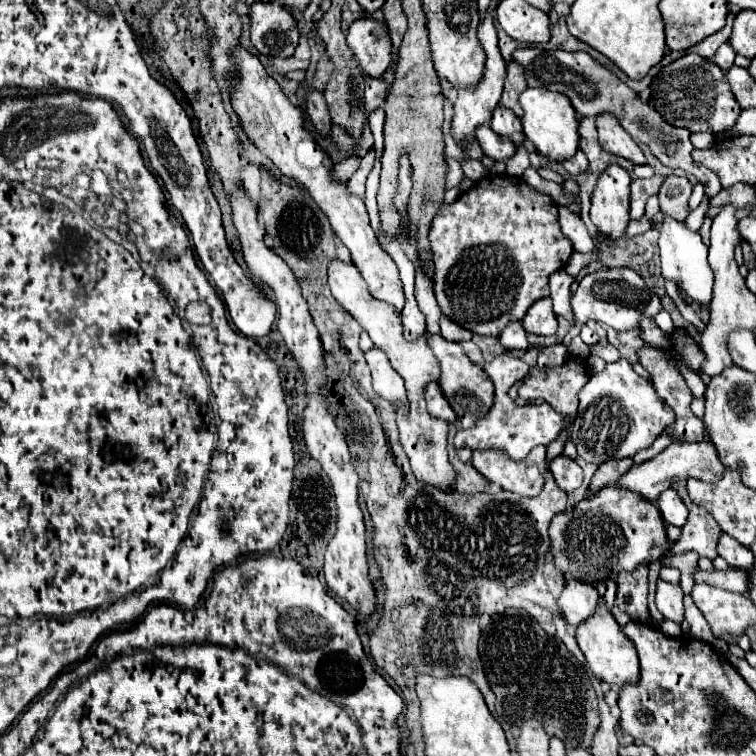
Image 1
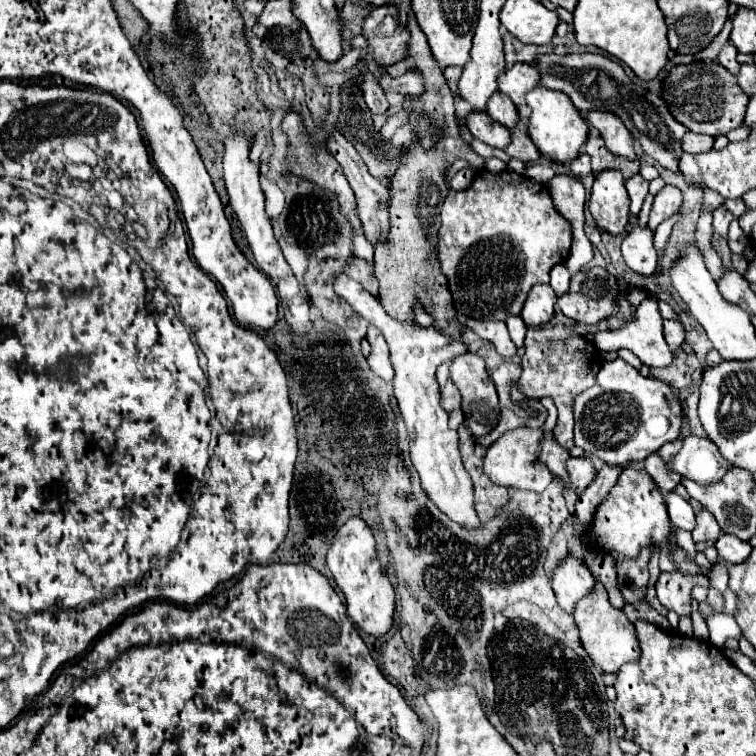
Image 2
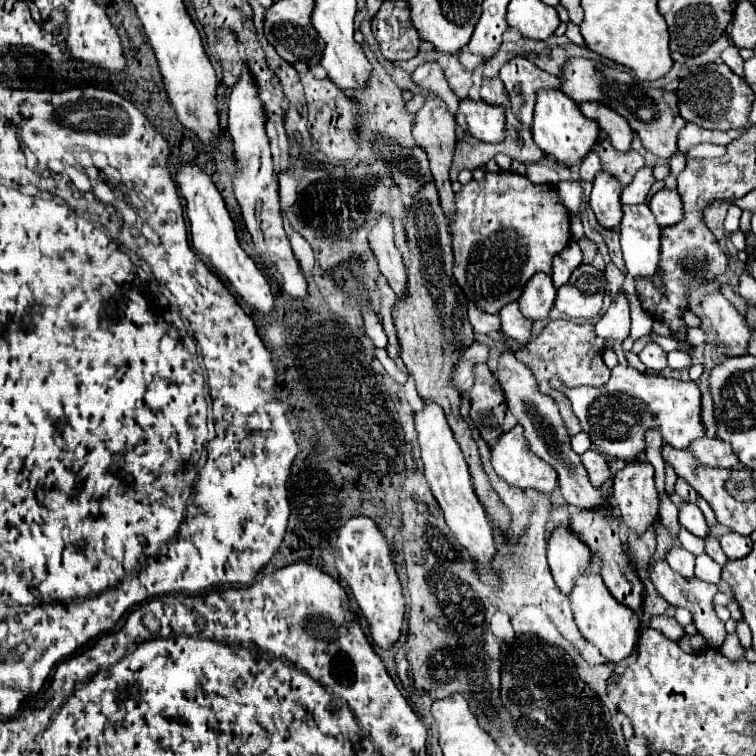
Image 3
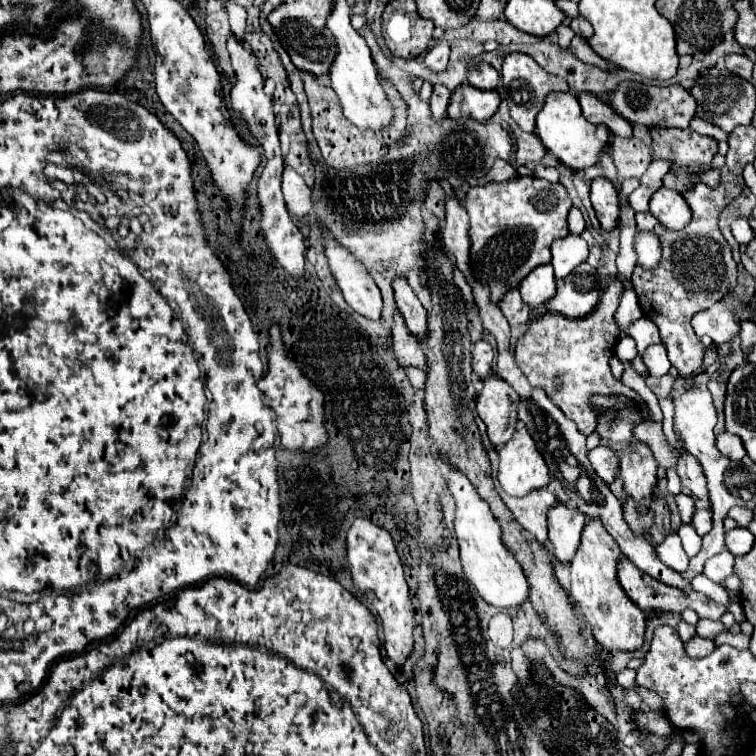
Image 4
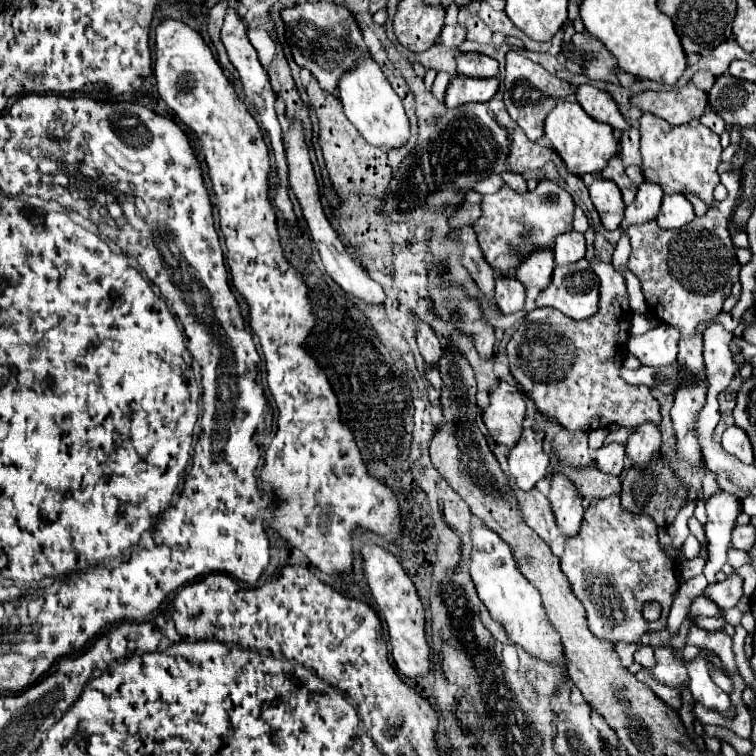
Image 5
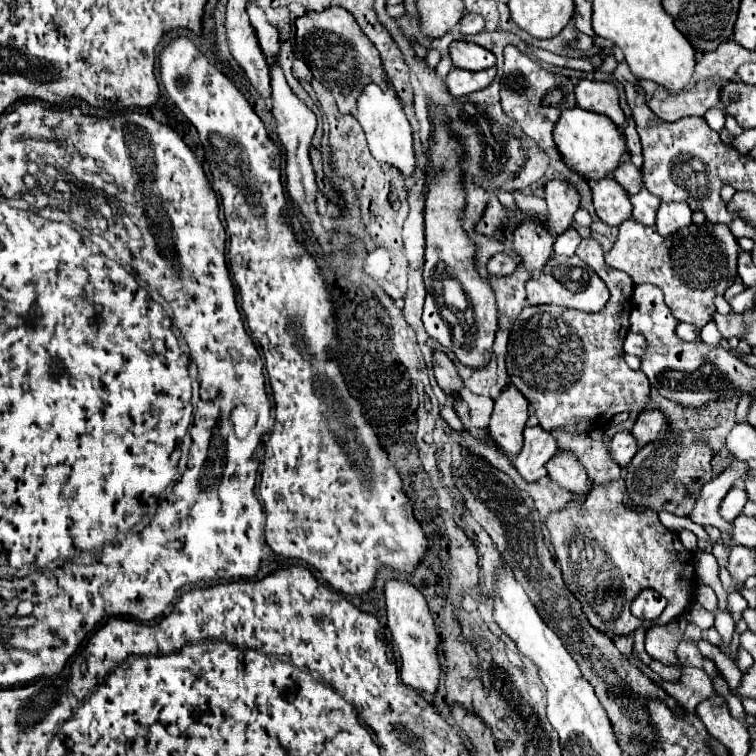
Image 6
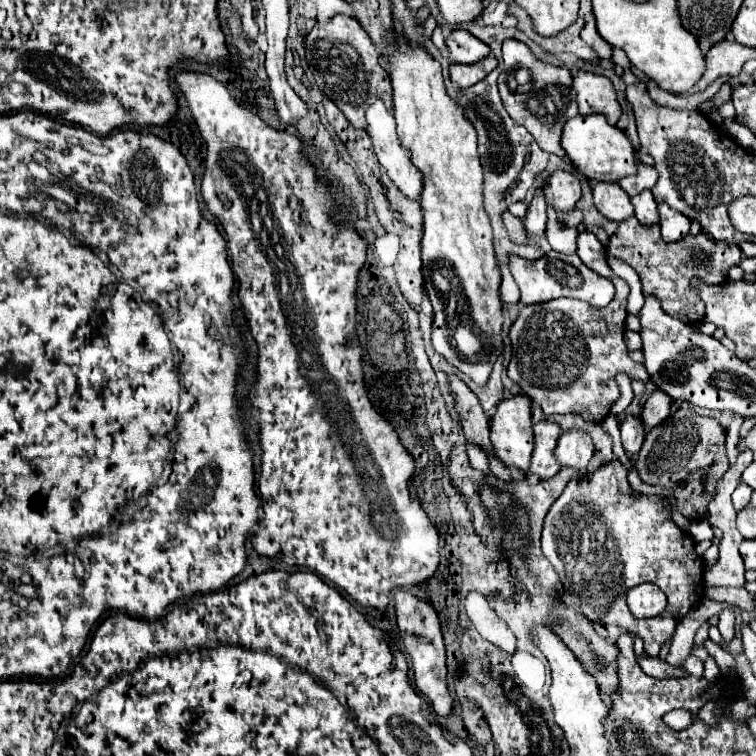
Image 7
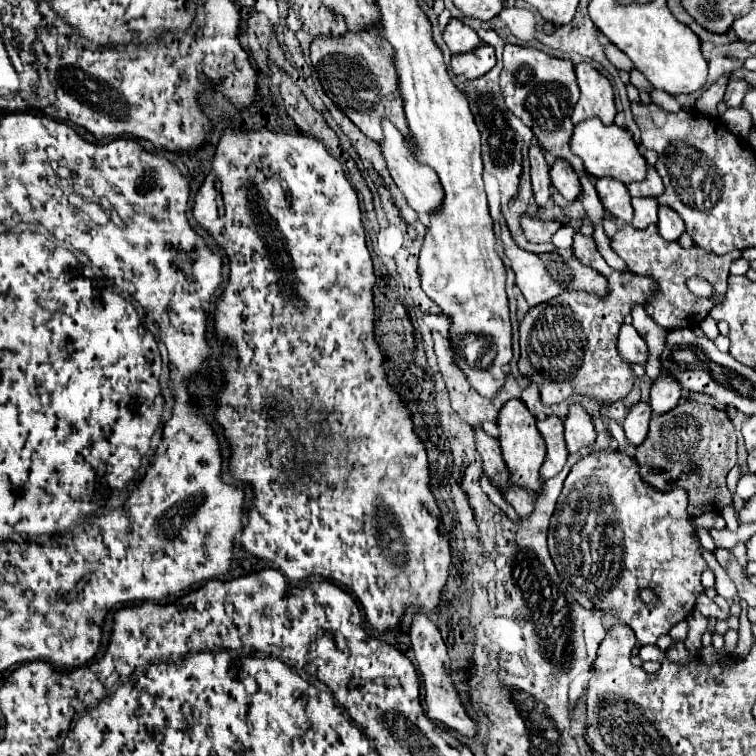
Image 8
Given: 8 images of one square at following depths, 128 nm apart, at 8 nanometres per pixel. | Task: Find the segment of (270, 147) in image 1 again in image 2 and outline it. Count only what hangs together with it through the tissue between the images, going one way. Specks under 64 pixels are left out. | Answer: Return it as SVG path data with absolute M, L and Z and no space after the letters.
M292 112L284 118L284 132L288 134L290 138L290 150L288 150L288 164L292 166L292 174L296 176L302 176L302 178L308 178L312 182L318 182L318 186L334 192L340 200L340 206L342 206L342 214L346 214L354 226L354 246L356 246L356 256L358 258L364 258L368 262L374 260L374 246L364 238L362 234L362 226L360 226L360 218L356 214L356 202L354 202L354 192L350 190L350 184L340 168L340 164L334 160L332 154L328 154L326 150L316 150L310 142L308 142L308 134L300 122L300 114Z

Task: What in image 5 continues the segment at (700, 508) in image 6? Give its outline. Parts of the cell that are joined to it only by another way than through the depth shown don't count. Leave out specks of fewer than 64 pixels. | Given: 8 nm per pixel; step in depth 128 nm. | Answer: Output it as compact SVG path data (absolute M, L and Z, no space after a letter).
M698 498L690 500L688 504L684 504L684 506L682 506L682 510L678 512L678 516L676 516L674 524L670 524L670 526L668 526L668 534L670 534L673 545L676 548L681 547L684 540L690 534L688 528L688 518L694 514L694 508L696 508L696 500L698 500Z

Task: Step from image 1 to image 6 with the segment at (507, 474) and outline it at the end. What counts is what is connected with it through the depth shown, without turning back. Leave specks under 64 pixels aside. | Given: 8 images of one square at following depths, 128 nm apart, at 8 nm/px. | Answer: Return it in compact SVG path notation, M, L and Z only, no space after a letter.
M540 426L524 430L524 448L512 460L514 468L526 482L536 482L546 476L546 462L558 452L556 438Z

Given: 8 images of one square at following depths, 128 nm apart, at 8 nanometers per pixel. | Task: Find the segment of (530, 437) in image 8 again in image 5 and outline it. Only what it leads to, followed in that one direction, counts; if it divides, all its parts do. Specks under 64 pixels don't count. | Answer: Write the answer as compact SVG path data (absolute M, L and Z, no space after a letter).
M500 382L500 386L490 392L490 406L484 410L482 418L494 442L514 448L522 434L524 412L526 404L518 386Z

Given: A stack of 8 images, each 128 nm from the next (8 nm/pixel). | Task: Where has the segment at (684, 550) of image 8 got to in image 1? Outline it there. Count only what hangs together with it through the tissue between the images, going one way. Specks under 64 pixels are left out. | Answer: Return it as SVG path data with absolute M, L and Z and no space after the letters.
M602 600L598 604L596 612L578 626L576 640L588 660L588 666L592 668L592 672L600 680L606 680L612 688L618 690L622 686L622 682L636 682L638 680L638 654L634 650L630 638L626 638L626 634L622 632L622 628L618 626L612 612L606 608L606 604Z

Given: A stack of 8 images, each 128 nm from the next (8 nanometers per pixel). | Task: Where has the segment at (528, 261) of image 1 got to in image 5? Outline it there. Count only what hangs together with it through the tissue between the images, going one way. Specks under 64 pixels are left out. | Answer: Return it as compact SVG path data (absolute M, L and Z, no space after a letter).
M542 180L534 192L516 194L508 186L500 192L484 196L482 200L482 218L474 224L478 234L480 248L486 256L486 262L500 270L502 274L514 272L516 266L536 248L536 246L554 246L558 234L572 230L574 220L574 200L560 188L556 182Z

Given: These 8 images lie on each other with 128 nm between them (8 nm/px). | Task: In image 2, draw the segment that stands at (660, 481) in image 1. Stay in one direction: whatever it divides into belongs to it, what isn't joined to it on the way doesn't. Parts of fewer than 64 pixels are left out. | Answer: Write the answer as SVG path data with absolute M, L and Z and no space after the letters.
M690 434L684 438L682 450L674 456L668 470L708 486L726 474L728 462L712 440Z

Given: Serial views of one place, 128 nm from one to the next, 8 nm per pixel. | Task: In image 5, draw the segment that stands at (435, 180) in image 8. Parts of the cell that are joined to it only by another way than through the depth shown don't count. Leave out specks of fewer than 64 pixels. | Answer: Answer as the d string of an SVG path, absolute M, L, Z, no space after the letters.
M364 54L358 60L358 66L340 78L338 92L340 92L340 100L344 104L346 116L358 128L358 132L364 136L364 140L368 144L386 148L386 150L394 150L394 148L402 148L408 142L410 124L408 124L408 116L404 114L402 100L398 98L398 94L394 92L394 88L386 80L384 72L380 70L380 66L374 62L374 58L370 54Z

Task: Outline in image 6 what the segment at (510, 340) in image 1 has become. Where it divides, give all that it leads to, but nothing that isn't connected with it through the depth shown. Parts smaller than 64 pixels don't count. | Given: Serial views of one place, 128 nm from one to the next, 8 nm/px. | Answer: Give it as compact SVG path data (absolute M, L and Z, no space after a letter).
M504 252L492 256L492 260L488 264L488 272L494 276L508 276L514 272L514 268L516 268L514 258L510 254L504 254Z

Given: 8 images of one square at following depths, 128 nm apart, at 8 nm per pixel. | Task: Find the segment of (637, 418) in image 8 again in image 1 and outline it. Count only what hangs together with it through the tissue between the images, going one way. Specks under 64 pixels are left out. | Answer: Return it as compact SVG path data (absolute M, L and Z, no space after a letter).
M558 456L550 462L550 472L554 474L554 480L556 484L564 490L564 492L574 492L582 480L584 480L584 474L582 474L582 468L572 460L572 458L566 458L566 456Z

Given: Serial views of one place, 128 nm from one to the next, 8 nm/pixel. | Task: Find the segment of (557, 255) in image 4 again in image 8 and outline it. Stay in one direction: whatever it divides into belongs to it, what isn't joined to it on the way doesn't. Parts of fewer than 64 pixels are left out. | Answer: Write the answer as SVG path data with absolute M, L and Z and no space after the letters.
M562 226L554 238L552 238L552 244L558 248L558 250L568 250L572 248L572 242L574 242L574 228L570 226Z

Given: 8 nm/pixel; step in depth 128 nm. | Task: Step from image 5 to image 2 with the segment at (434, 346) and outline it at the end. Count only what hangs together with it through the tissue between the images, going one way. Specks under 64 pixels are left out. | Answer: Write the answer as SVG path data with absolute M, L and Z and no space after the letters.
M334 132L332 134L332 140L328 142L328 150L330 154L338 160L338 164L342 166L344 170L344 176L348 178L354 194L356 194L356 204L358 204L358 216L362 220L362 230L364 230L364 236L372 242L372 246L380 244L388 230L390 230L390 216L388 216L388 204L390 204L390 194L388 190L376 180L370 176L368 172L368 166L364 164L364 160L360 158L360 154L356 152L356 148L340 134L340 132Z

